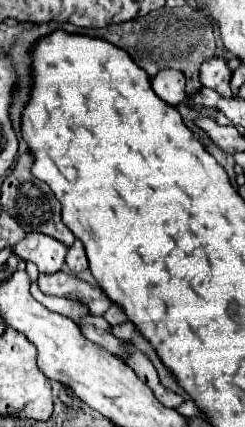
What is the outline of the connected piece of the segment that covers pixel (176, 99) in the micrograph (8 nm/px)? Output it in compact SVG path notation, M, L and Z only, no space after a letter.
M162 69L152 79L152 89L168 105L178 105L178 103L182 103L186 99L184 75L180 71L176 71L176 69Z

